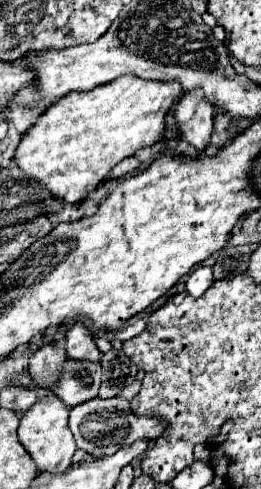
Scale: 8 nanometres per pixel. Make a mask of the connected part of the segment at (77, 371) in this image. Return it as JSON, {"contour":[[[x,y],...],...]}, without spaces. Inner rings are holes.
{"contour":[[[67,360],[65,370],[59,378],[57,390],[53,390],[67,406],[83,404],[97,396],[101,384],[101,364],[99,362],[77,362]]]}

